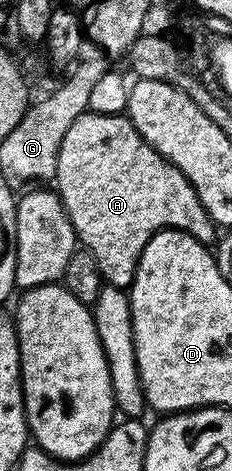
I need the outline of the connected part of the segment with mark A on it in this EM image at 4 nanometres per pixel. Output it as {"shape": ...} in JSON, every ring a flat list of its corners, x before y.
{"shape":[[89,111,80,114,76,119,76,123,72,123,72,127,68,127,68,131,60,143,58,162,56,163,56,171,54,172,54,181,56,182,58,198,62,200,64,211,68,215,68,219,74,228,77,244,81,246,81,248,87,249,92,255,92,259,96,259,96,267,100,267,103,282,108,285,115,285,117,289,129,290,130,284,134,282,134,272,138,266,138,260,144,251,144,247,148,243,148,239,152,239,152,235,156,235,161,229,179,229,203,243,210,243,210,240,214,237,214,232,216,232,214,220,210,218,208,211,204,211,204,203,200,203,200,199,196,195,192,183,188,183,188,179,185,175,181,173,172,162,168,159,164,159,164,155,157,153,157,151,142,138,140,131,136,131,136,127,131,123,129,117,125,115,113,117,112,115,100,115,99,113,91,113]]}

